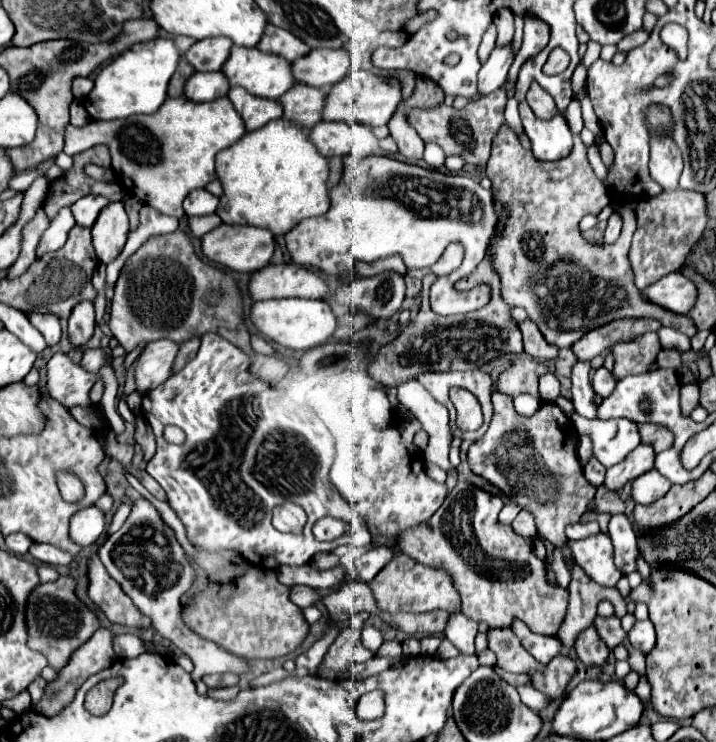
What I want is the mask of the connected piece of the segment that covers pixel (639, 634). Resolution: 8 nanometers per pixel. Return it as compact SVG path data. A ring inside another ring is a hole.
M650 620L636 622L634 628L628 632L628 640L634 648L642 650L642 654L648 654L656 646L656 634L654 634L654 624Z

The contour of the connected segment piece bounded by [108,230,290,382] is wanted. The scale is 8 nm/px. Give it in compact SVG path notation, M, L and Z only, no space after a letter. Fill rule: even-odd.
M182 230L150 238L126 260L116 282L108 326L126 352L132 352L142 342L150 344L160 338L170 338L170 334L170 340L182 344L186 338L216 332L248 350L248 354L254 358L254 374L258 374L258 378L278 382L290 370L284 360L276 356L260 356L250 348L250 334L244 324L244 304L238 282L230 272L204 264L204 260L200 260L194 252L192 240ZM214 286L222 286L220 290L224 290L226 296L224 302L210 308L202 302L202 294Z

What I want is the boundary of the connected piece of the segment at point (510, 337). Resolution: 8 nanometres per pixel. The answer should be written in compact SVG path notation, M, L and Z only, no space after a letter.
M484 260L478 264L478 268L462 278L464 282L486 282L490 276L492 286L492 300L488 306L470 312L470 314L458 314L458 316L438 316L430 310L428 304L428 290L434 284L436 276L428 274L422 280L422 306L418 316L400 332L400 336L390 346L384 346L378 358L368 366L368 374L384 384L384 386L400 386L408 380L416 380L420 374L428 372L464 372L464 370L476 370L484 364L496 360L502 354L522 354L522 334L516 324L516 320L510 316L512 306L508 306L502 300L500 292L500 276L494 272L492 262L488 270L484 272Z

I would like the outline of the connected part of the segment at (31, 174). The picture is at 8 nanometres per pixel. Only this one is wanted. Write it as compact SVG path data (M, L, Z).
M32 168L32 170L26 170L26 172L18 172L18 174L12 178L10 188L24 192L24 190L28 190L30 184L32 184L36 178L40 178L40 176L46 176L46 172L42 172L42 170L38 170L38 168Z

